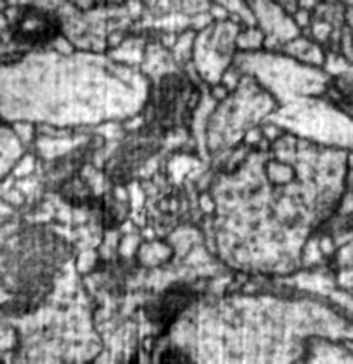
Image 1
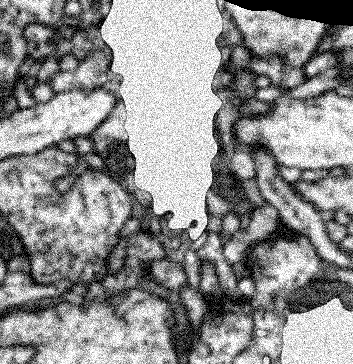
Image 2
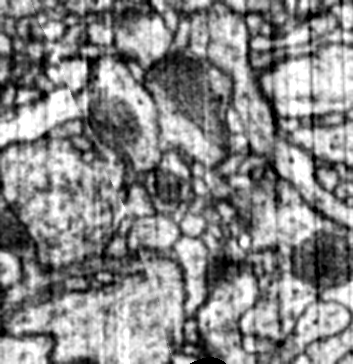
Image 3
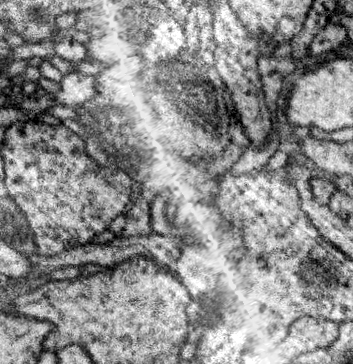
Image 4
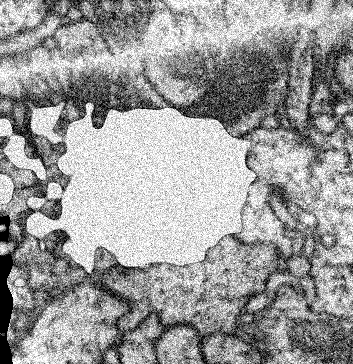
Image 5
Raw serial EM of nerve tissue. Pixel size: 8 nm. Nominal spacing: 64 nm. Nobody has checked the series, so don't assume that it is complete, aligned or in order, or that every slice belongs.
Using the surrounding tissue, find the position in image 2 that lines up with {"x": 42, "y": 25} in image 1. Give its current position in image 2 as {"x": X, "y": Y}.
{"x": 332, "y": 71}

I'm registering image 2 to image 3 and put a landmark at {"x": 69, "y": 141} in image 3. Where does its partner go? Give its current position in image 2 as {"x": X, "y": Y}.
{"x": 67, "y": 151}

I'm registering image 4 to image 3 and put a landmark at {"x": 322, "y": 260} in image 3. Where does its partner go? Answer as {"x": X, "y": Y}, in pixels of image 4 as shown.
{"x": 316, "y": 275}

